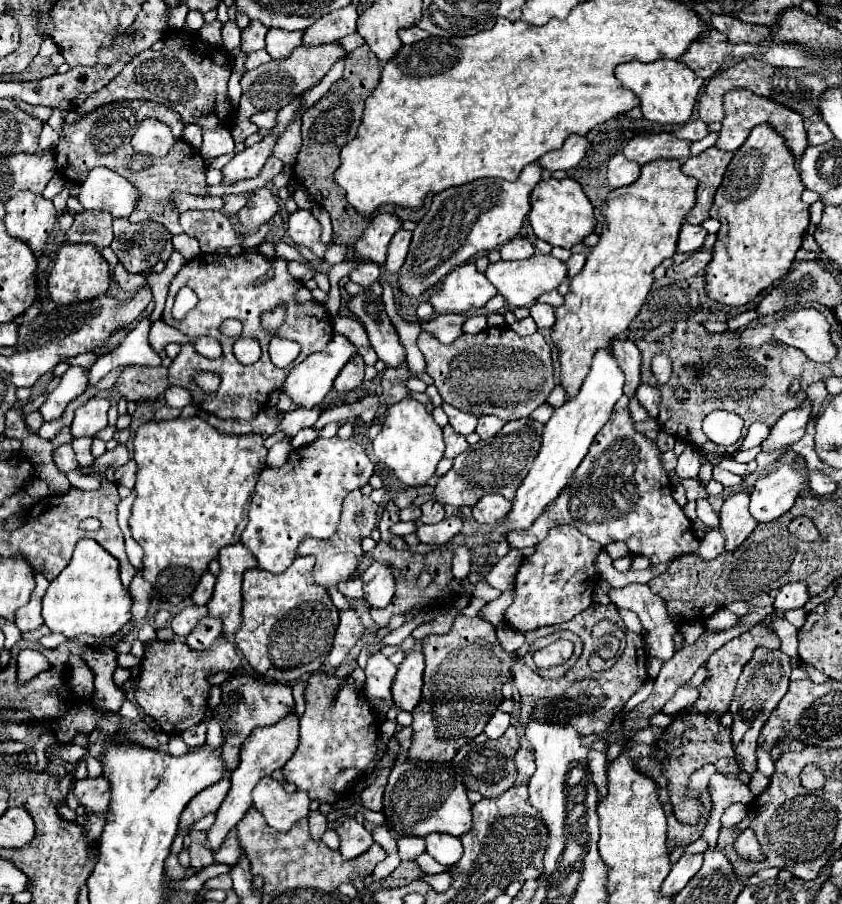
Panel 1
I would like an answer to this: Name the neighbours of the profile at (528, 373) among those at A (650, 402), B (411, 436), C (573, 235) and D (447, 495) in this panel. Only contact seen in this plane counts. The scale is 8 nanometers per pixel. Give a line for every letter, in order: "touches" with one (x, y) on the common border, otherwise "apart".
A: apart
B: apart
C: apart
D: touches (516, 419)

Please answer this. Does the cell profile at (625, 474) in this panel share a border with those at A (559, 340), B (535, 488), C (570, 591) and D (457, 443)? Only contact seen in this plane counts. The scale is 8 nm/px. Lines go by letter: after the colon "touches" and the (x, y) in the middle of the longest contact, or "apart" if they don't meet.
A: apart
B: touches (573, 473)
C: touches (577, 530)
D: apart

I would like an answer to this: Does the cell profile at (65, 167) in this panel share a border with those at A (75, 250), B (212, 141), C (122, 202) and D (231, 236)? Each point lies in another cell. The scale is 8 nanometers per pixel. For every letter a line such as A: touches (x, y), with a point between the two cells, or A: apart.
A: apart
B: touches (201, 155)
C: touches (121, 176)
D: touches (179, 223)

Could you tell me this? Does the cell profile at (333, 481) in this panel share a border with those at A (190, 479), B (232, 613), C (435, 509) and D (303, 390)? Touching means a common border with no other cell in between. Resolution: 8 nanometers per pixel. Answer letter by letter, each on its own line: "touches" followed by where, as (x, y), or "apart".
A: touches (255, 485)
B: touches (251, 552)
C: apart
D: apart

